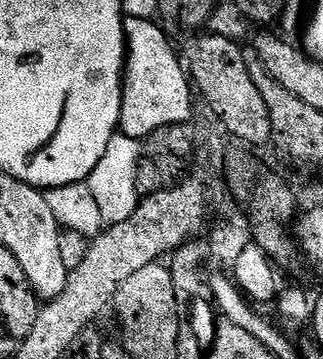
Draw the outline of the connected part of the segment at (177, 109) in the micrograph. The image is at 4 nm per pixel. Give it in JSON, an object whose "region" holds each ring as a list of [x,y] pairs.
{"region":[[[125,16],[125,46],[120,135],[144,141],[163,126],[188,125],[193,116],[195,88],[178,49],[173,49],[164,30],[153,20]]]}

